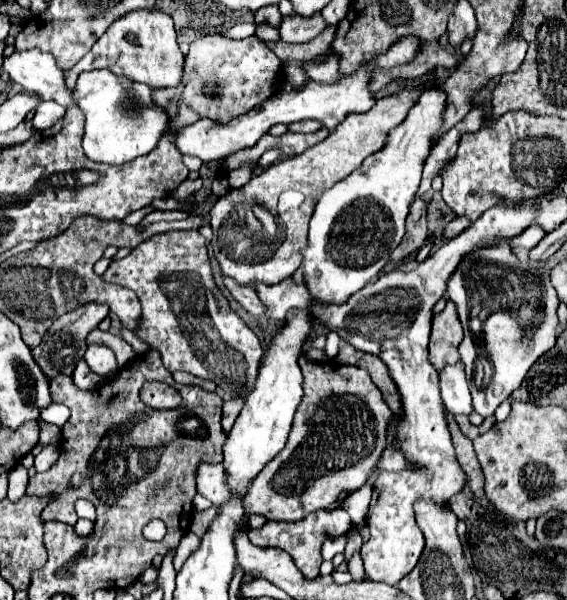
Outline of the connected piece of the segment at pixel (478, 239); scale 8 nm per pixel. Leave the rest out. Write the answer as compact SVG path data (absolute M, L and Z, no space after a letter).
M540 198L536 200L522 200L516 202L516 206L494 206L490 210L486 210L476 222L472 222L468 226L468 230L464 230L464 234L458 234L456 238L448 240L442 248L438 248L434 254L430 254L422 264L418 264L416 270L412 272L400 272L400 270L392 270L386 272L382 276L378 276L376 280L368 282L368 286L364 286L364 290L358 290L356 294L352 294L352 298L348 298L348 302L344 304L320 304L316 302L310 294L308 288L302 284L296 284L294 278L286 278L284 282L278 282L276 286L268 286L264 282L252 282L252 286L256 288L260 300L264 302L266 310L268 310L268 318L276 320L276 322L284 322L288 310L302 310L308 316L312 316L314 320L318 320L318 306L322 306L322 322L330 328L336 330L338 336L352 344L358 350L364 350L368 354L376 354L390 370L392 380L396 382L398 390L400 390L400 398L402 398L402 408L404 414L400 418L396 418L396 446L400 450L404 450L404 454L414 460L420 470L404 470L404 472L382 472L378 476L378 480L374 482L374 496L370 502L370 510L366 516L368 528L370 528L370 540L364 542L362 546L362 560L364 560L364 570L368 574L370 580L374 582L386 582L386 584L398 584L400 578L404 578L404 574L408 574L412 570L412 566L416 566L422 550L424 550L424 536L420 534L414 514L414 502L420 498L428 498L434 500L438 504L446 504L454 494L458 494L464 486L466 486L466 474L462 472L454 448L452 448L452 438L448 432L448 424L446 424L446 416L444 416L444 402L440 398L440 390L438 390L438 372L434 370L434 366L428 362L428 338L430 338L430 324L432 324L432 308L434 304L440 300L440 296L446 292L446 282L448 278L456 272L456 266L460 266L462 258L472 254L472 250L480 250L480 246L496 246L500 240L512 240L514 236L522 234L528 226L532 226L536 222L536 210L540 206Z

